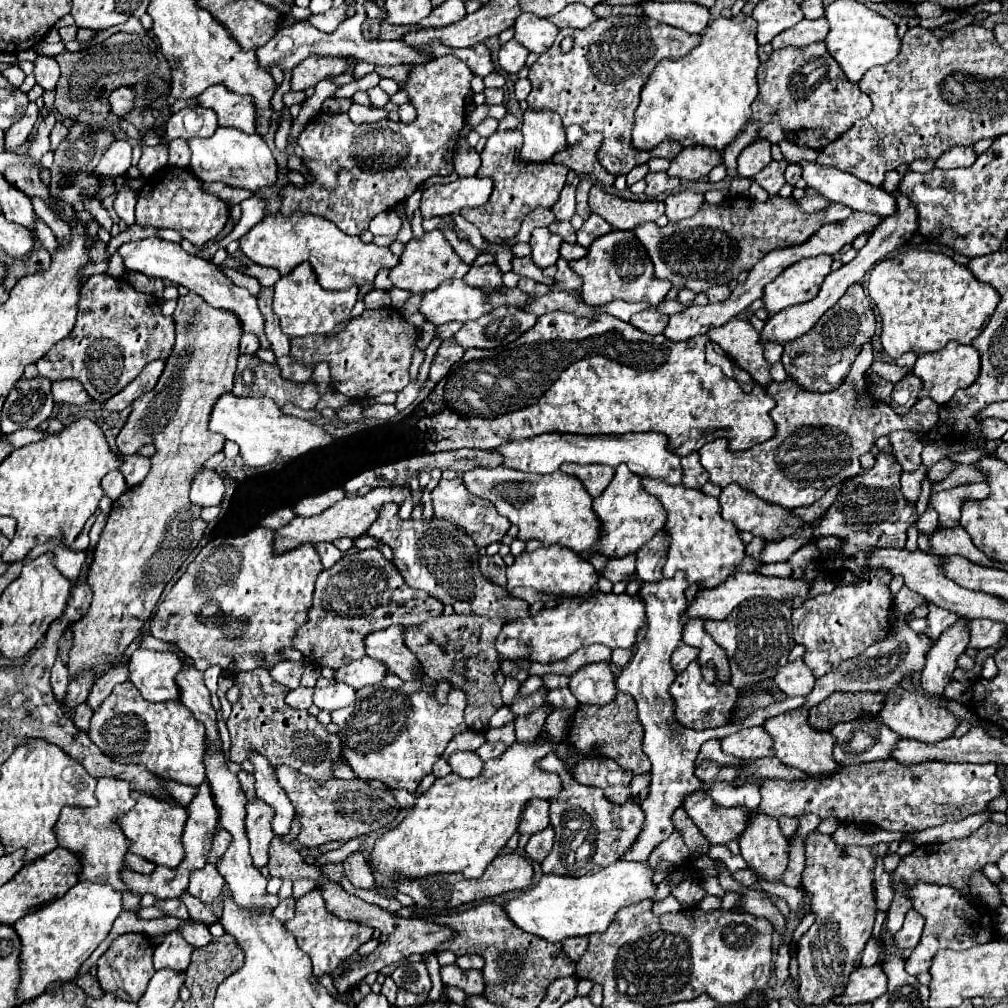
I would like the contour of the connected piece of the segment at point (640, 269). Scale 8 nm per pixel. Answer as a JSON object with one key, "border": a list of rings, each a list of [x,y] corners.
{"border":[[[609,231],[591,243],[589,253],[583,259],[571,261],[569,265],[583,279],[581,299],[587,305],[605,305],[621,299],[627,303],[647,301],[651,307],[657,307],[671,289],[669,281],[655,279],[651,259],[641,241],[631,231]]]}

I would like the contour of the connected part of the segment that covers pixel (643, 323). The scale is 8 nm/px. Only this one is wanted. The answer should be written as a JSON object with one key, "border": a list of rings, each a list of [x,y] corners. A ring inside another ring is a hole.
{"border":[[[645,309],[631,317],[631,325],[645,333],[663,333],[667,323],[669,323],[669,315],[657,311],[657,309]]]}

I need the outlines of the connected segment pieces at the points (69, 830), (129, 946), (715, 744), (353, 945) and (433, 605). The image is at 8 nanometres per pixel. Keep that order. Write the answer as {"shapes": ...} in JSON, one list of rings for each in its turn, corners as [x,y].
{"shapes":[[[[103,777],[97,781],[95,797],[99,801],[97,807],[85,809],[85,807],[69,807],[67,805],[61,809],[61,815],[55,823],[55,835],[57,835],[59,847],[69,849],[79,857],[79,863],[81,863],[79,879],[89,879],[93,883],[109,883],[111,887],[115,887],[117,891],[123,893],[123,909],[137,911],[139,897],[129,893],[127,887],[123,885],[123,881],[119,879],[119,871],[121,871],[121,867],[125,867],[123,855],[127,853],[129,841],[121,833],[121,827],[117,825],[119,817],[123,817],[127,811],[133,809],[135,799],[131,797],[129,783],[121,781],[121,779],[113,779],[113,777]]],[[[141,933],[119,935],[97,961],[97,979],[105,993],[113,993],[121,1001],[137,1001],[145,993],[145,985],[153,977],[153,941]]],[[[715,739],[709,740],[702,745],[699,755],[695,761],[695,765],[700,765],[703,759],[711,759],[724,766],[733,765],[740,767],[744,763],[744,761],[741,759],[723,753],[720,740],[717,741]]],[[[313,889],[305,897],[297,899],[295,917],[285,923],[285,929],[289,933],[293,933],[299,949],[309,955],[309,959],[313,963],[313,975],[317,979],[323,975],[333,975],[345,959],[349,959],[363,943],[367,943],[371,939],[371,933],[373,933],[371,927],[343,921],[343,919],[335,917],[333,913],[327,913],[327,909],[323,907],[323,897],[321,897],[319,889]]],[[[363,549],[365,553],[347,553],[339,563],[335,563],[331,569],[325,569],[315,583],[313,593],[313,605],[307,613],[307,623],[297,629],[293,635],[293,647],[303,653],[303,659],[311,665],[317,663],[319,667],[331,667],[339,669],[343,665],[349,665],[361,657],[365,657],[365,637],[373,631],[387,629],[389,625],[421,625],[429,617],[443,615],[443,603],[437,601],[437,597],[429,597],[429,593],[411,589],[403,583],[401,575],[383,573],[385,561],[381,559],[381,551],[377,549]]]]}

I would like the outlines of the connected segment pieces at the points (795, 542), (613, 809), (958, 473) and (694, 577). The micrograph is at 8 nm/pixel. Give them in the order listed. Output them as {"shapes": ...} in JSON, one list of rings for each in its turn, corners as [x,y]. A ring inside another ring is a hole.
{"shapes":[[[[807,525],[805,531],[801,535],[795,535],[795,537],[785,537],[781,541],[775,541],[775,543],[767,543],[765,545],[765,551],[763,555],[759,557],[761,563],[771,563],[771,561],[787,561],[801,545],[805,545],[809,539],[813,537],[811,533],[811,527]]],[[[555,751],[547,753],[547,757],[539,761],[539,767],[545,771],[557,773],[563,783],[561,793],[557,797],[549,799],[549,803],[551,803],[549,817],[551,817],[551,825],[555,829],[555,845],[553,845],[551,853],[545,857],[545,861],[541,863],[543,873],[581,877],[593,865],[607,867],[607,865],[615,863],[633,847],[633,841],[637,841],[637,835],[641,833],[641,829],[645,825],[645,813],[641,811],[637,801],[613,803],[605,797],[605,793],[601,793],[601,789],[585,787],[585,785],[577,783],[575,777],[565,769],[565,763],[561,761],[561,757],[557,757]],[[583,841],[597,845],[597,853],[591,853],[585,863],[577,863],[575,851]]],[[[959,464],[945,481],[932,483],[931,492],[938,493],[959,485],[984,481],[985,475],[976,467],[967,464]]],[[[643,477],[643,487],[649,489],[649,493],[655,495],[667,511],[665,529],[669,529],[669,553],[662,568],[664,578],[673,577],[676,571],[685,571],[687,583],[695,583],[699,589],[709,589],[737,571],[735,565],[721,567],[721,561],[743,561],[745,543],[739,537],[739,529],[721,517],[719,501],[715,497],[709,497],[699,489],[669,485],[649,477]]]]}

